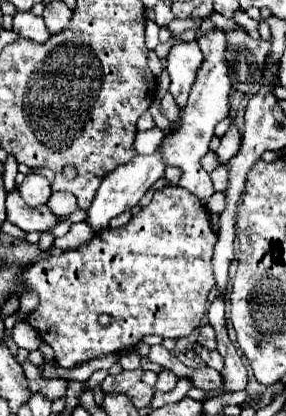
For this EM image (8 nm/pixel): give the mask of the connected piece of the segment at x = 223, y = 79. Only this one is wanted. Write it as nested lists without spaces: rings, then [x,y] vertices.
[[[214,29],[214,31],[206,33],[206,35],[202,35],[198,45],[200,45],[200,49],[204,53],[204,63],[202,63],[202,67],[198,71],[198,79],[196,79],[196,83],[192,87],[188,105],[182,111],[182,123],[174,133],[164,137],[164,141],[160,143],[158,149],[162,153],[166,165],[176,165],[176,167],[180,167],[184,171],[178,185],[188,189],[202,203],[208,203],[210,195],[214,193],[214,187],[212,187],[210,175],[202,169],[200,159],[208,153],[208,145],[210,145],[210,139],[214,137],[216,123],[220,123],[222,119],[228,117],[228,91],[230,91],[232,85],[230,85],[228,67],[226,67],[226,61],[224,61],[224,55],[226,55],[224,31]]]

